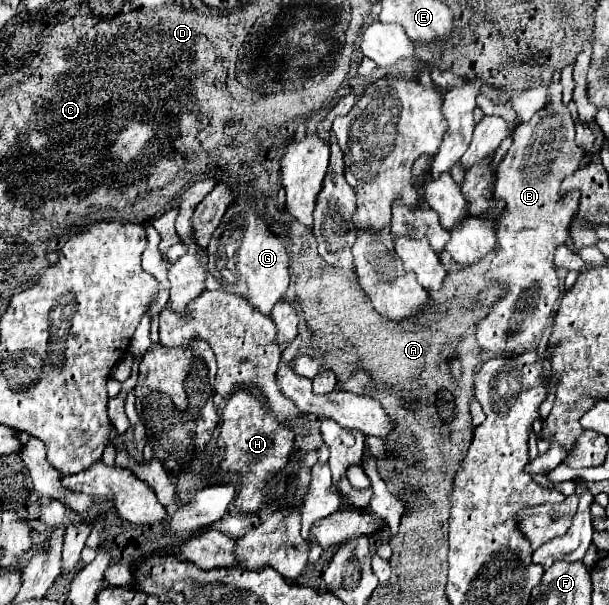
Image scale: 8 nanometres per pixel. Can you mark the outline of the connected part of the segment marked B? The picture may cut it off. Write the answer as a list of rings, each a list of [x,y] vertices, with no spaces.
[[[545,107],[539,109],[533,119],[523,121],[513,133],[513,145],[497,167],[495,181],[495,199],[503,199],[507,203],[505,215],[497,217],[497,255],[489,265],[487,279],[499,281],[507,287],[505,297],[491,309],[491,315],[481,319],[477,325],[477,341],[485,351],[503,357],[515,357],[523,351],[529,351],[537,345],[543,329],[549,325],[549,317],[559,299],[559,279],[553,269],[553,253],[559,245],[565,243],[567,227],[571,223],[573,211],[579,203],[579,189],[569,191],[567,195],[559,191],[561,179],[575,173],[573,163],[579,163],[583,157],[583,149],[575,143],[575,123],[567,107]]]

